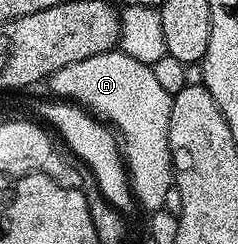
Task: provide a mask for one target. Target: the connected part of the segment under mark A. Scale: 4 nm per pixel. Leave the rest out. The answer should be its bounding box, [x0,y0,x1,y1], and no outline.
[44,47,172,211]

